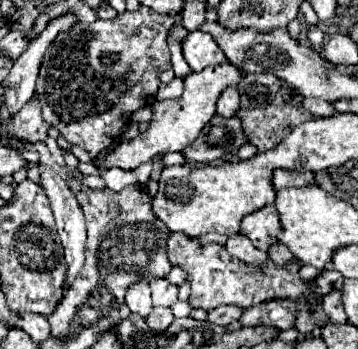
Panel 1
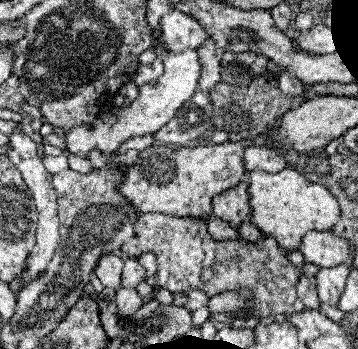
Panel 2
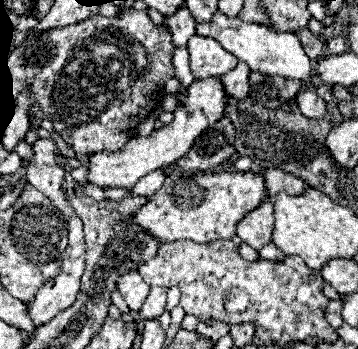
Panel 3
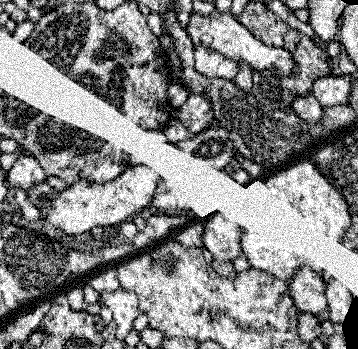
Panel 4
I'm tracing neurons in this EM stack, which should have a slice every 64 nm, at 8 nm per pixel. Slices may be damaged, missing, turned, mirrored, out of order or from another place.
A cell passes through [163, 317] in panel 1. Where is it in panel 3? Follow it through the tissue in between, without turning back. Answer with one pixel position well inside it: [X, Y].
[153, 339]

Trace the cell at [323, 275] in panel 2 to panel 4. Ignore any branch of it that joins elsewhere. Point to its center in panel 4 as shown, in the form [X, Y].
[339, 303]

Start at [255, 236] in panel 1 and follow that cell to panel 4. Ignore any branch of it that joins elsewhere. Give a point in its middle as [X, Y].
[221, 238]

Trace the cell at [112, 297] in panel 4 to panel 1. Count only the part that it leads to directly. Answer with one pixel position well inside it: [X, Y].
[163, 294]

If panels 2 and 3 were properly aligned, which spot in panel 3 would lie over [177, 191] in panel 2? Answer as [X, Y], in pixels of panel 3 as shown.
[207, 215]

